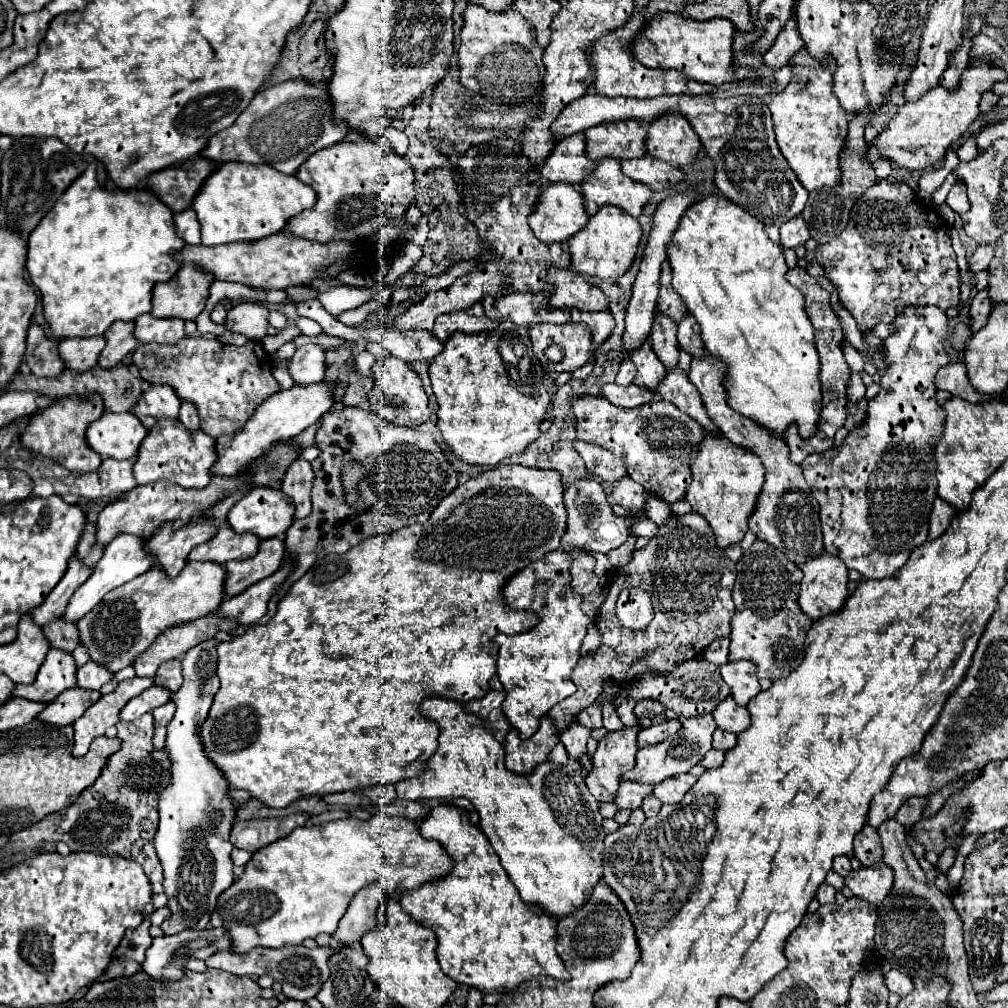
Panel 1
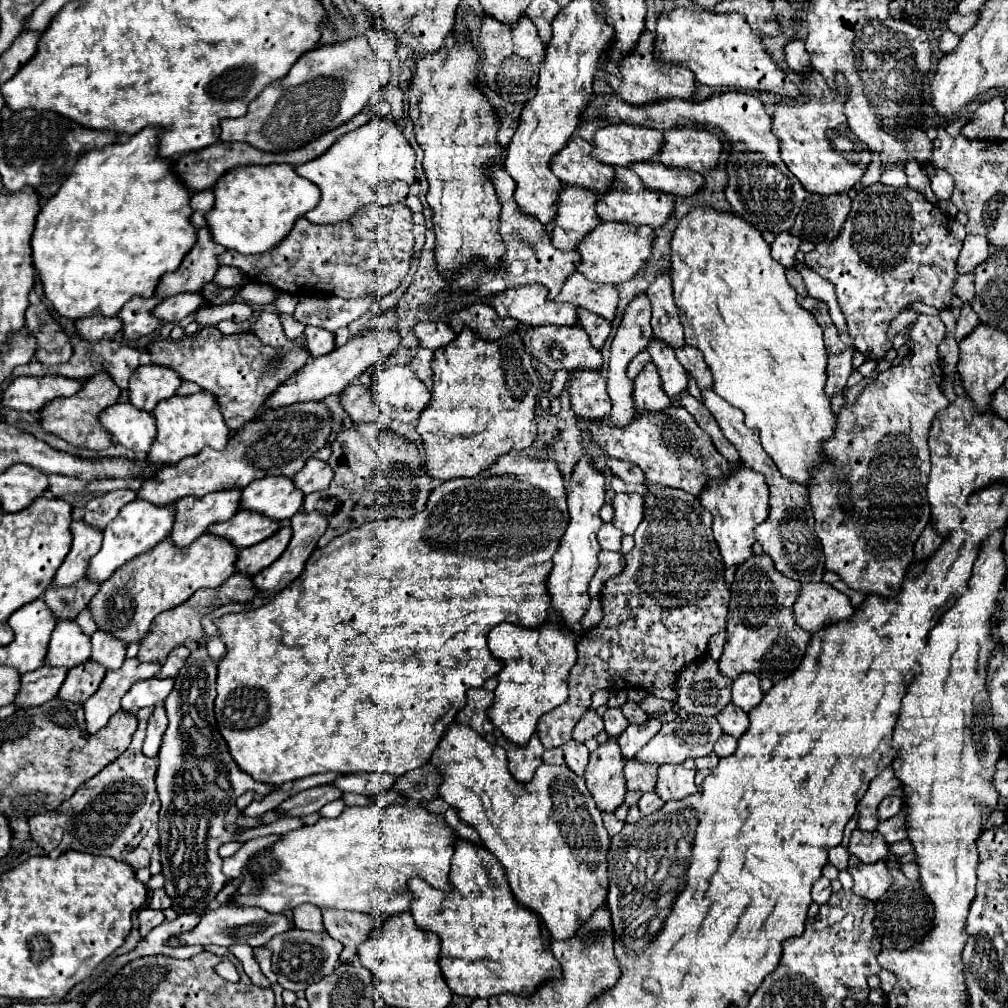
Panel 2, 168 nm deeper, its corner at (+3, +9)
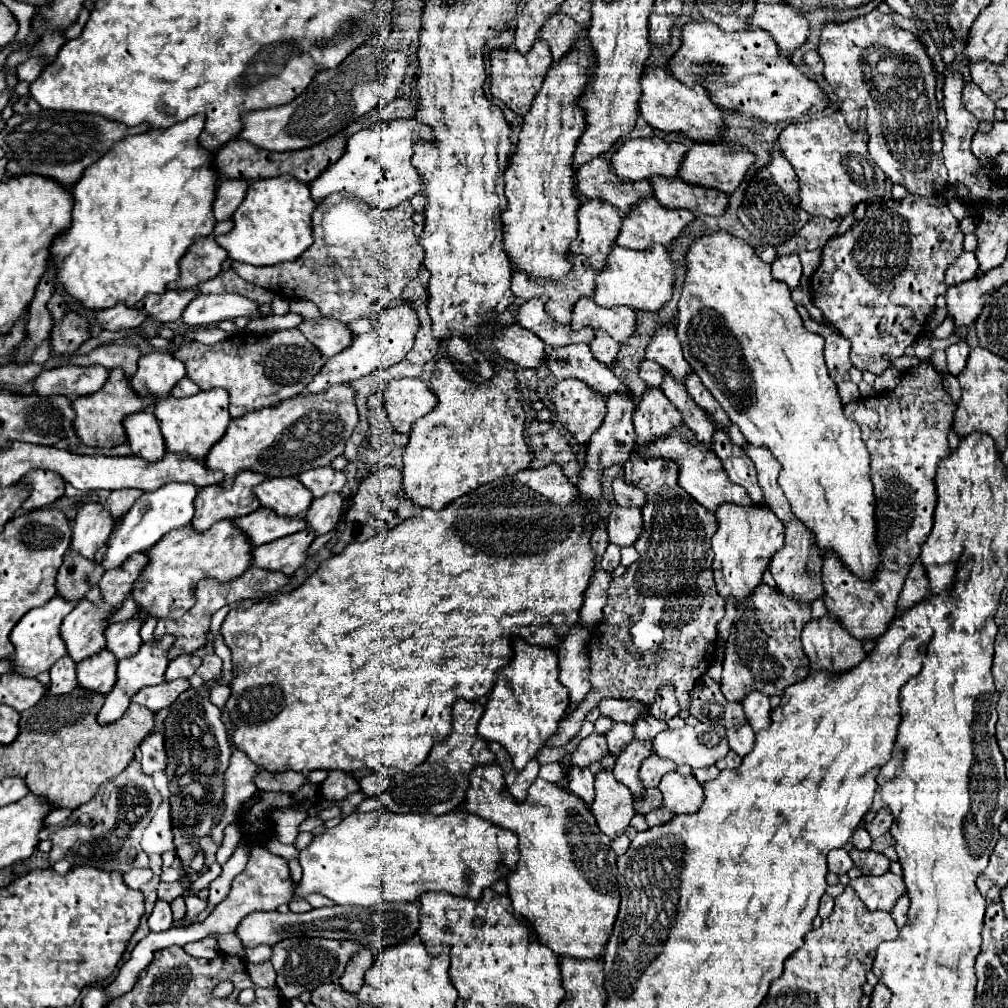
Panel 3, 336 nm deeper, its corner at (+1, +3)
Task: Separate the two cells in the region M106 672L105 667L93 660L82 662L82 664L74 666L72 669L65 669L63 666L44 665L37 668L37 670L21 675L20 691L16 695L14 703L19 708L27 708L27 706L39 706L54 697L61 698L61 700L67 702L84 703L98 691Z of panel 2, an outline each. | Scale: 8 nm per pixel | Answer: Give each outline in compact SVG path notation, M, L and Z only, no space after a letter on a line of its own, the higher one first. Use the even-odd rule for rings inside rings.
M87 660L87 662L68 669L57 697L67 702L86 702L98 691L106 672L105 667L93 660Z
M44 665L37 670L21 675L20 691L14 703L19 708L39 706L57 697L68 669Z

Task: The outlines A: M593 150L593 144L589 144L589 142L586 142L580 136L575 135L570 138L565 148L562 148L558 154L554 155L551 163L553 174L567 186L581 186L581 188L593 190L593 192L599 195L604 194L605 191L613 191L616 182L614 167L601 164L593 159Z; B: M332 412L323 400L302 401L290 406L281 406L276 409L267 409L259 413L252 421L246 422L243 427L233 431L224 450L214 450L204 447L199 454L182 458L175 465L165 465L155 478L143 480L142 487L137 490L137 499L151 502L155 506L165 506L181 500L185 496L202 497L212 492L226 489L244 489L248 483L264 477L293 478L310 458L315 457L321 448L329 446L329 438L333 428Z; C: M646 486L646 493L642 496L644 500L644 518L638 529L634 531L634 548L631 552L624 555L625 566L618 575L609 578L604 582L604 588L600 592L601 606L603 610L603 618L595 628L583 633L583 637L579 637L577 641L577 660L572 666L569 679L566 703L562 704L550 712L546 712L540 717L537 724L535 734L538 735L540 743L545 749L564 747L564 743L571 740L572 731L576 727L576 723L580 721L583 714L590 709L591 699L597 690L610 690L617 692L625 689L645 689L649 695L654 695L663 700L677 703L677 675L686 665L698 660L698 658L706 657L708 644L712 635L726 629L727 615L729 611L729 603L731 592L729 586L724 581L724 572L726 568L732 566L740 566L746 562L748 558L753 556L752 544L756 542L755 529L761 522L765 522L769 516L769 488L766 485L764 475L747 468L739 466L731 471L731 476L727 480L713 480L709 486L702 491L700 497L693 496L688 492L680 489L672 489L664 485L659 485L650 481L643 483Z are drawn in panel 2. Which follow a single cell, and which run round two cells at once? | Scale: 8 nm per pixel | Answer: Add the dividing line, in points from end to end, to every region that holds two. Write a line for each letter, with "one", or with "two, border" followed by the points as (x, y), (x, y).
A: one
B: one
C: two, border (699, 497), (699, 503), (712, 516), (711, 532), (725, 568)

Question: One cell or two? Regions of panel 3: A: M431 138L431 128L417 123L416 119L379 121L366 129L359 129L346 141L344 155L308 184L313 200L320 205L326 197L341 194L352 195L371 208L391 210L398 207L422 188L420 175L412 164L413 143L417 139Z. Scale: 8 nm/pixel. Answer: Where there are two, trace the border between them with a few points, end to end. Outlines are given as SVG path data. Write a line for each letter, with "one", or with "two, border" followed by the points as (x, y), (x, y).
A: one

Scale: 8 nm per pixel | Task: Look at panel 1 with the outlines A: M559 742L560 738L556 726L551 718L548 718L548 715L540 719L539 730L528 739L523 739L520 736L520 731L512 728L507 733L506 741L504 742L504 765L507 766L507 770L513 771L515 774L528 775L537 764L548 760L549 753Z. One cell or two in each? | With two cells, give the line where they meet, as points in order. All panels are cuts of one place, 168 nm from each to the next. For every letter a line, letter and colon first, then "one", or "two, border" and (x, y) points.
A: one

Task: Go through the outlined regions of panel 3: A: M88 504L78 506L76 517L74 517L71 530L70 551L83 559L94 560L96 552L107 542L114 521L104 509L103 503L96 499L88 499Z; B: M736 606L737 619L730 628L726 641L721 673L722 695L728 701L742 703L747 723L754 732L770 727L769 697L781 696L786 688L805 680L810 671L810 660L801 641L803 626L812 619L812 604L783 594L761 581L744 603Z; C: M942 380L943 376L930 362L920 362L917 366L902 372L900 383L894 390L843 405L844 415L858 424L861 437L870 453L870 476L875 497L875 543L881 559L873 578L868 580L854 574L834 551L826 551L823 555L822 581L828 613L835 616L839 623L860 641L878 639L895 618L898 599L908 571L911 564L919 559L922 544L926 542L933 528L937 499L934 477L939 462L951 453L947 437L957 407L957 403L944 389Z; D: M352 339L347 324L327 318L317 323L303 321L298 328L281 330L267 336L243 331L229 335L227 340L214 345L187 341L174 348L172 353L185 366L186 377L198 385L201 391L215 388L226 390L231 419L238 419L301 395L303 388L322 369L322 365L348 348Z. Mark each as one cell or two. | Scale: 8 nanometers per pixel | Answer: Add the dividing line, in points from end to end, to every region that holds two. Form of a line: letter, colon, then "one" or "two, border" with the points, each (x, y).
A: one
B: two, border (769, 696), (761, 691), (751, 690), (740, 700), (741, 702)
C: one
D: two, border (298, 328), (320, 352), (321, 359), (324, 362)

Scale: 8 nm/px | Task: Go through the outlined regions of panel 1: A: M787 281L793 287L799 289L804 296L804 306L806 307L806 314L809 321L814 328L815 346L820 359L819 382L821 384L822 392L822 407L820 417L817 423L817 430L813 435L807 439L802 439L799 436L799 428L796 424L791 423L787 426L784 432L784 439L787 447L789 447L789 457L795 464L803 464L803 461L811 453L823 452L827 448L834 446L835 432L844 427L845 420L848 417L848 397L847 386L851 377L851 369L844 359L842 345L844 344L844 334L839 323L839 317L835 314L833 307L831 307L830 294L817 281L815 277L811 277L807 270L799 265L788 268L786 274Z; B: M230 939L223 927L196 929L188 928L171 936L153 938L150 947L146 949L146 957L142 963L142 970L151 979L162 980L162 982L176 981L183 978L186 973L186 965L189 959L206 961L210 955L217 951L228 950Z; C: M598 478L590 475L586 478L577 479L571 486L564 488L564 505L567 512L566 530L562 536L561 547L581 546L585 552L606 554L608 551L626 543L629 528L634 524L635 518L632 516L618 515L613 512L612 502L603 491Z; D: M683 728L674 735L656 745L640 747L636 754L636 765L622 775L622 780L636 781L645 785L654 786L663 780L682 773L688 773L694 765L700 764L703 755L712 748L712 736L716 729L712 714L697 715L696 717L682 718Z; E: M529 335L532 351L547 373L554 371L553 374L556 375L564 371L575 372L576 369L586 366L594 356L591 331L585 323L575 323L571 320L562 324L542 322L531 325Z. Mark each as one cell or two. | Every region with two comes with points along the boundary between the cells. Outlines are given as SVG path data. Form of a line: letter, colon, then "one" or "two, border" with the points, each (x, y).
A: one
B: one
C: one
D: one
E: one

